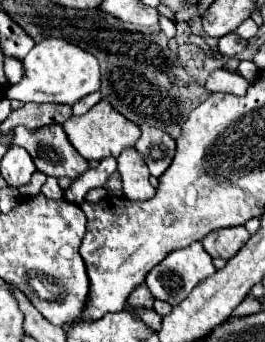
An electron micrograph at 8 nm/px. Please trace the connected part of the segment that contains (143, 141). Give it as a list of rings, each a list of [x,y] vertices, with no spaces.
[[[142,124],[140,130],[142,130],[142,136],[136,142],[136,150],[142,154],[146,166],[150,168],[150,174],[162,176],[166,168],[170,166],[176,152],[174,138],[170,138],[160,128],[152,128],[146,124]]]

